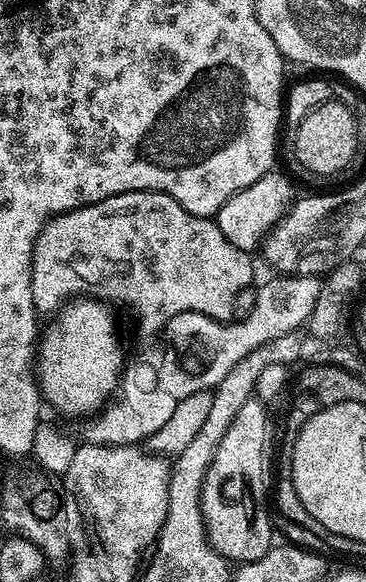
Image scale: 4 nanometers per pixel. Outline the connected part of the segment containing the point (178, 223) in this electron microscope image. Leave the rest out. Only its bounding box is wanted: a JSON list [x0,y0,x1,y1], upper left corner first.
[31,190,253,331]

